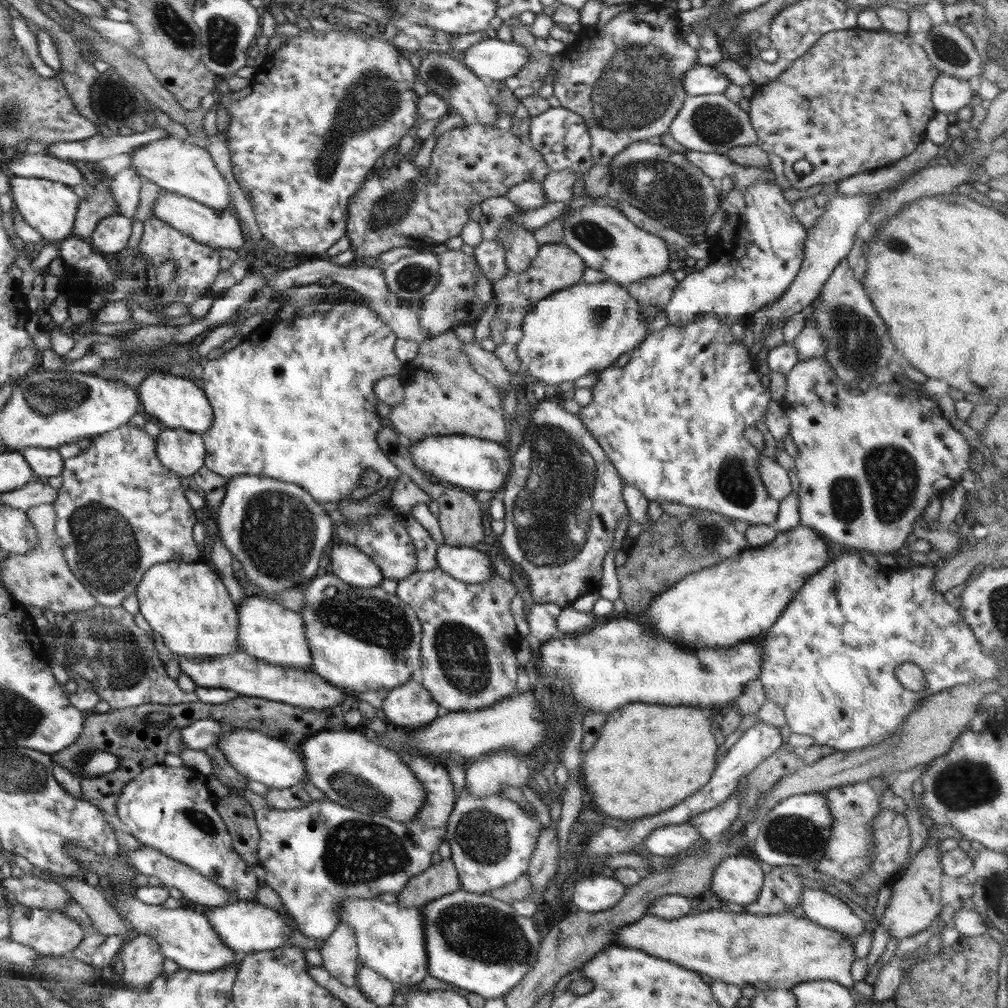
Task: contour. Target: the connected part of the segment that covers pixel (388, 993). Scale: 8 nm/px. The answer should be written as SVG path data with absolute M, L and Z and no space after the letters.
M359 967L357 984L365 997L376 1006L388 1006L394 998L394 984L380 973L370 968Z

